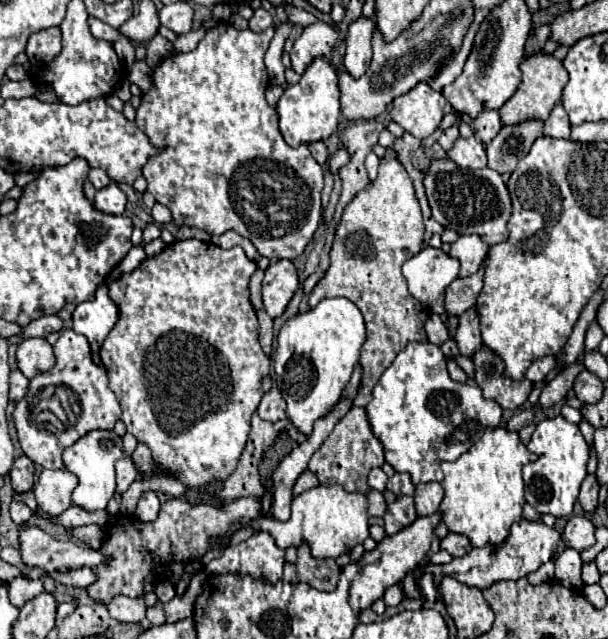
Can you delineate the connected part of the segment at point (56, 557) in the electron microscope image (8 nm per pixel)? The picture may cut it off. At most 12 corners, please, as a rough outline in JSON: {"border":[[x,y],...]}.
{"border":[[21,526],[23,562],[45,572],[107,560],[85,544]]}

